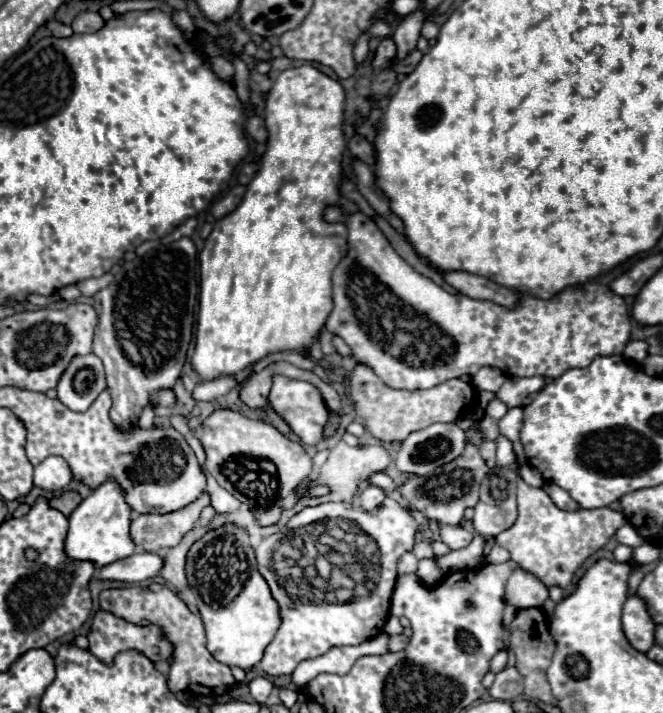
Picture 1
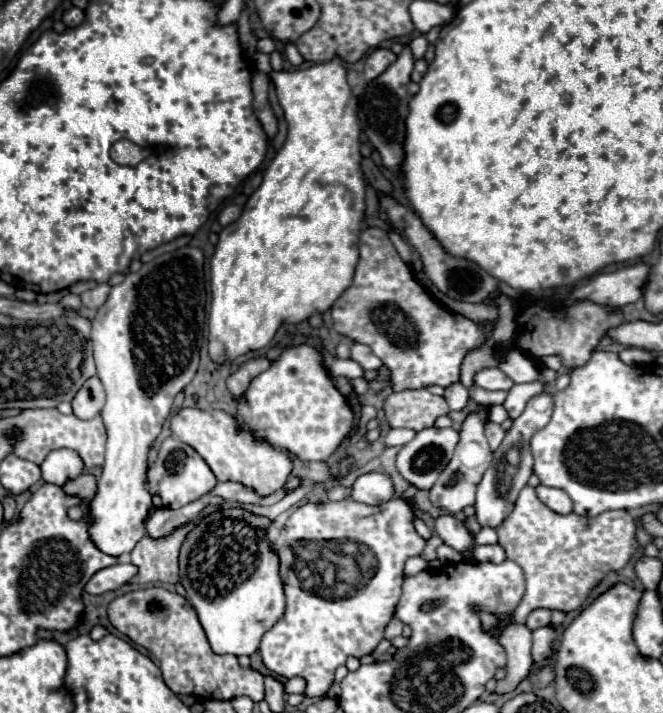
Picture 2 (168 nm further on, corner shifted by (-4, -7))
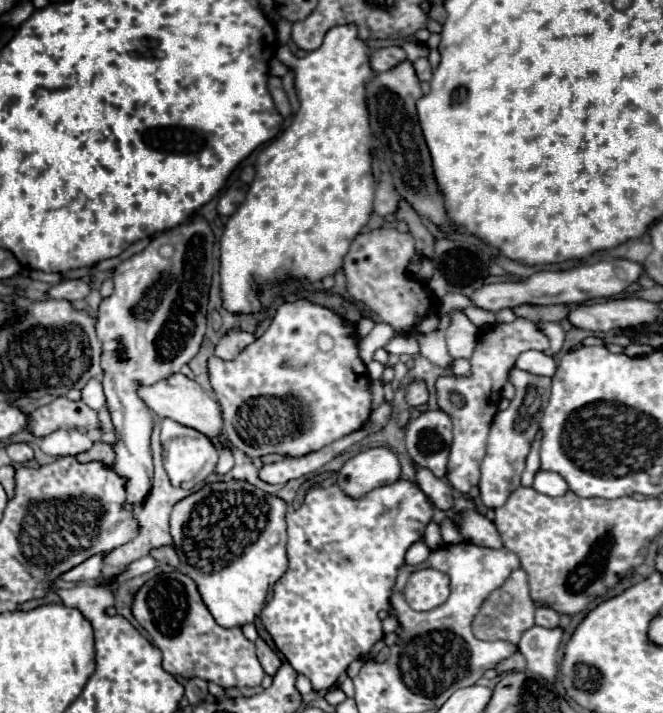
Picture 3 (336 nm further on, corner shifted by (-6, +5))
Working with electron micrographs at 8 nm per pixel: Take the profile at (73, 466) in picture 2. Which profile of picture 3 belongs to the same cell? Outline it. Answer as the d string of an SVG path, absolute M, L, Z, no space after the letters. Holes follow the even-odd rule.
M58 428L40 440L40 448L52 456L76 456L90 446L90 436L76 428Z

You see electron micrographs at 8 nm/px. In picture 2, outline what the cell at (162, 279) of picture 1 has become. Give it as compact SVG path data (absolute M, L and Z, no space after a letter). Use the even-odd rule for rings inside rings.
M184 246L172 254L162 254L148 264L142 264L138 272L126 274L126 278L112 286L108 300L98 308L92 320L92 346L98 378L106 390L106 404L102 408L102 420L108 432L106 462L98 480L98 492L88 508L88 534L96 548L108 556L120 558L130 554L140 538L146 534L146 516L154 508L152 496L146 488L144 472L148 466L150 444L162 430L164 420L170 416L174 396L182 392L196 374L200 360L200 346L204 342L204 254L200 248Z

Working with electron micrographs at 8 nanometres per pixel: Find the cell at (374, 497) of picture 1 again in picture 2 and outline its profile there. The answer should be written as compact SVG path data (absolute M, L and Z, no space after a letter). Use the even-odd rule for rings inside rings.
M378 472L364 474L352 486L352 500L368 506L378 506L382 502L388 502L390 498L394 498L394 488L390 476L386 474Z

